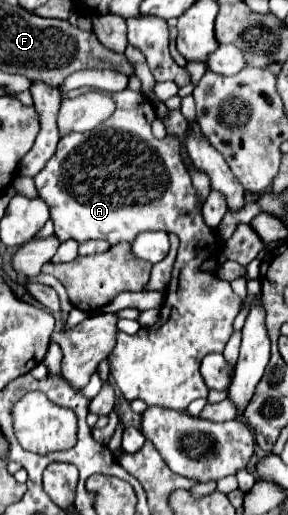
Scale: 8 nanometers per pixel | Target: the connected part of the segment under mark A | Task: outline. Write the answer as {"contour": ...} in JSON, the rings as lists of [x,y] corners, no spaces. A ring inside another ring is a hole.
{"contour":[[[125,88],[125,90],[121,90],[121,92],[107,94],[107,96],[111,96],[111,98],[115,100],[115,104],[117,104],[117,110],[113,112],[113,116],[111,116],[109,120],[105,120],[99,128],[91,130],[91,132],[83,132],[83,134],[73,132],[73,134],[61,138],[59,144],[57,144],[57,152],[51,156],[51,160],[45,164],[45,168],[35,176],[35,186],[37,186],[39,196],[41,196],[41,198],[49,204],[49,208],[51,208],[51,220],[53,220],[55,236],[59,238],[59,242],[65,242],[65,240],[71,238],[71,240],[75,240],[75,242],[79,242],[79,244],[83,244],[83,242],[87,242],[87,240],[107,240],[111,246],[115,246],[115,244],[119,244],[119,242],[129,242],[129,244],[131,244],[131,240],[133,240],[137,234],[147,232],[147,230],[165,230],[165,232],[175,232],[175,234],[179,236],[181,246],[179,246],[177,262],[175,262],[175,268],[173,268],[173,274],[177,276],[177,286],[175,286],[175,276],[173,276],[171,282],[169,282],[169,286],[167,286],[165,306],[163,306],[163,312],[161,312],[157,324],[153,324],[153,326],[149,326],[149,328],[141,328],[135,336],[129,336],[129,334],[125,334],[125,332],[119,332],[119,334],[117,334],[117,346],[115,346],[113,352],[109,354],[109,360],[111,360],[111,378],[113,378],[113,382],[119,386],[119,390],[121,390],[121,394],[125,396],[127,402],[145,400],[149,406],[163,406],[163,408],[173,408],[173,410],[179,410],[179,412],[181,412],[181,410],[185,410],[185,408],[189,406],[189,402],[193,402],[193,398],[207,398],[209,390],[207,390],[207,386],[205,386],[205,382],[203,382],[203,378],[201,378],[201,374],[199,374],[199,364],[201,364],[201,360],[203,360],[207,354],[211,354],[211,352],[223,352],[227,340],[229,340],[231,334],[233,334],[233,320],[235,320],[235,316],[239,314],[239,302],[241,302],[241,300],[239,300],[239,296],[231,290],[229,282],[221,280],[217,274],[199,272],[199,266],[201,266],[207,258],[217,256],[217,246],[219,246],[219,244],[217,244],[217,234],[213,234],[213,232],[207,234],[207,226],[205,226],[205,222],[203,222],[203,218],[201,218],[201,212],[197,210],[195,188],[191,186],[191,178],[185,174],[185,166],[183,166],[181,156],[179,156],[179,142],[177,142],[173,136],[167,136],[165,140],[157,140],[157,138],[151,134],[151,122],[153,122],[153,118],[155,118],[155,108],[153,108],[153,104],[151,104],[149,100],[143,98],[141,92],[133,92],[133,90]]]}

